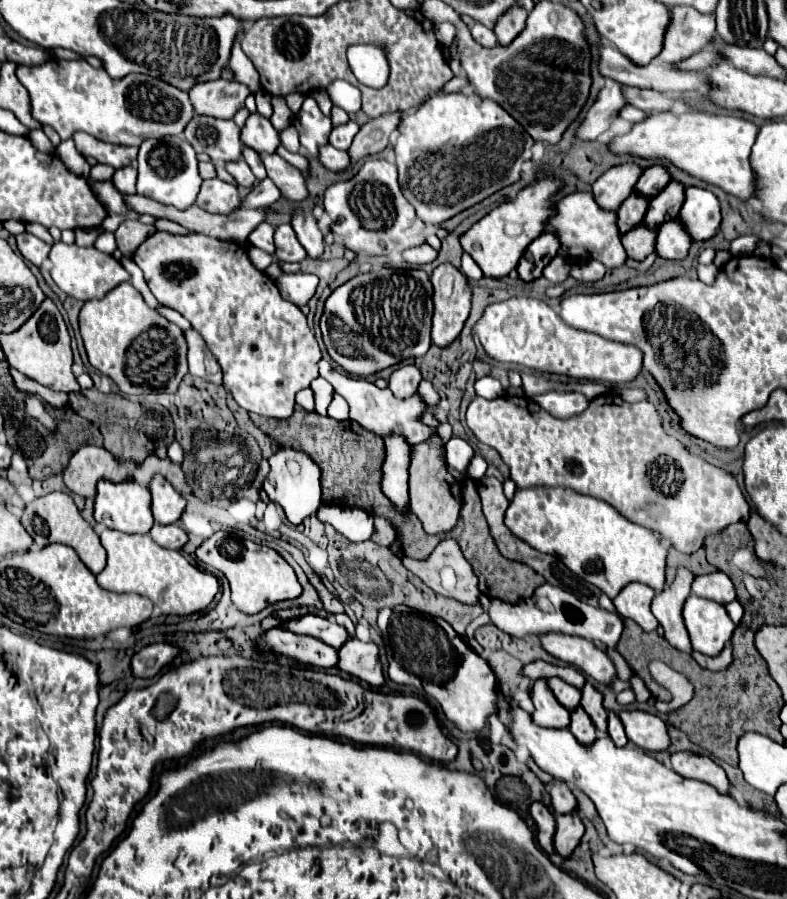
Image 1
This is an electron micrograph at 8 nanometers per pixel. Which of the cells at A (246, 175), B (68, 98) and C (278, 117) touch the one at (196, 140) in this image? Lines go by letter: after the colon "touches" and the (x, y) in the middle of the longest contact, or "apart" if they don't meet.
A: touches (231, 160)
B: touches (187, 123)
C: apart

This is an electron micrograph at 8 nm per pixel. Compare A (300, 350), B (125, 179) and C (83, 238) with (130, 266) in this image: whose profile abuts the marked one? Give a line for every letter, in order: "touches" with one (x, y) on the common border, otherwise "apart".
A: touches (145, 282)
B: apart
C: apart

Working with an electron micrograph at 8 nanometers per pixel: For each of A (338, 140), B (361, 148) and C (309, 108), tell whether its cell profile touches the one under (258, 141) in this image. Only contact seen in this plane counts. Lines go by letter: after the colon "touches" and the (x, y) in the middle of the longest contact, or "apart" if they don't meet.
A: apart
B: apart
C: apart

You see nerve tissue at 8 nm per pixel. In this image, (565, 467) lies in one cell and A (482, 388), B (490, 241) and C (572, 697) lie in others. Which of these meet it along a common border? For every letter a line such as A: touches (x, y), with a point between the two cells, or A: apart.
A: touches (489, 399)
B: apart
C: apart

